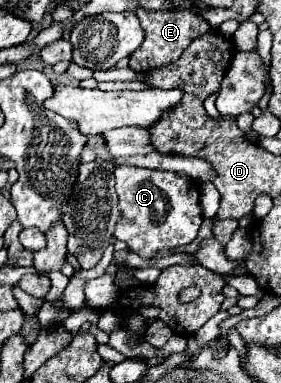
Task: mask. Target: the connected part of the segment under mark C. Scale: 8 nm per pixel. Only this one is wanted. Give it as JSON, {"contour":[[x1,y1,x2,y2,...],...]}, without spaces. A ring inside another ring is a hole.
{"contour":[[120,165,114,171,116,175,116,193,118,193,118,207,120,207,120,221,116,225,114,237,124,241,134,253,144,259,154,257,162,249,176,249,196,239,196,233,202,223,200,211,200,187,190,177,180,177,174,171,160,171,160,169,142,169,142,167,128,167]]}

